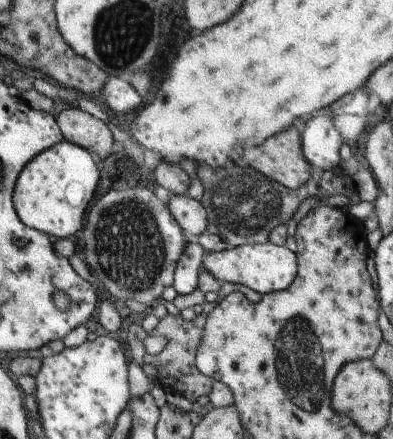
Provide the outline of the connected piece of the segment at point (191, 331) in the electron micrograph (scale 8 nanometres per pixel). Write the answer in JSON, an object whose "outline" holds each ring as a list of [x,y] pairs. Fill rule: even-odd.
{"outline":[[[219,299],[213,302],[203,301],[198,306],[197,317],[192,321],[182,319],[181,315],[175,317],[169,313],[164,316],[158,325],[150,331],[144,331],[142,325],[138,323],[132,324],[126,333],[128,335],[127,343],[131,349],[133,359],[138,365],[146,365],[150,363],[157,370],[157,381],[162,384],[168,391],[178,392],[180,395],[188,399],[196,407],[198,397],[202,395],[209,396],[215,386],[215,380],[204,375],[204,372],[196,363],[196,353],[202,345],[202,330],[204,329],[204,321],[206,321],[209,313],[218,305]],[[148,336],[162,336],[166,339],[164,349],[156,355],[150,355],[146,351],[146,343],[144,339]]]}

